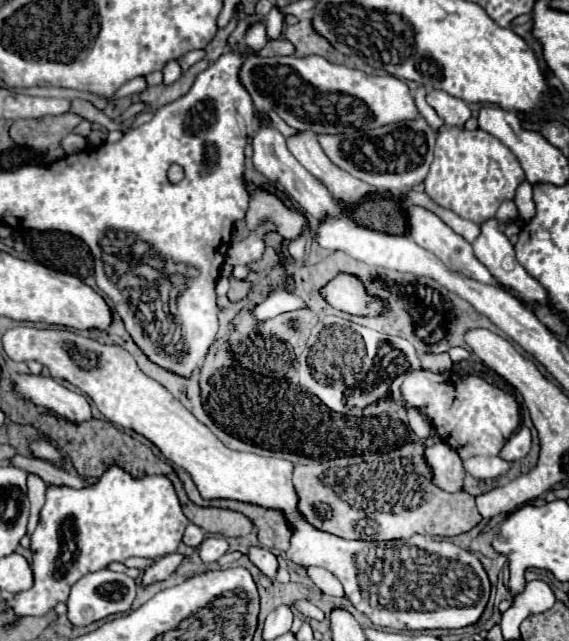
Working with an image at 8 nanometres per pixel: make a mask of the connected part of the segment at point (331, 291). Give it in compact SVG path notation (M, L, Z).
M337 275L327 287L321 289L321 293L335 309L351 315L377 315L383 311L383 303L369 297L355 275Z

